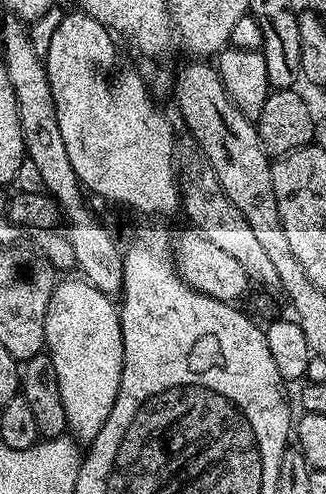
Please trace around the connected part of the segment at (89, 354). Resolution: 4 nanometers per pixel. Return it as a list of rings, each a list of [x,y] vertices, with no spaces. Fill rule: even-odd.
[[[77,280],[55,284],[44,323],[45,352],[56,367],[69,436],[75,442],[89,443],[100,435],[100,427],[116,403],[124,367],[124,339],[119,306],[89,281]]]

